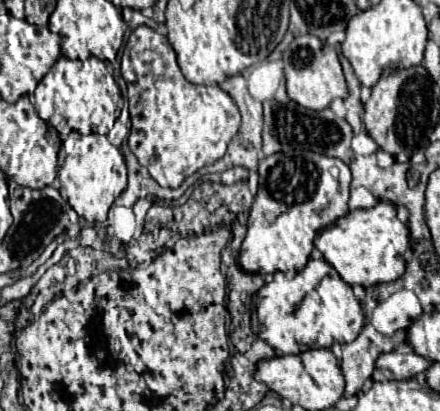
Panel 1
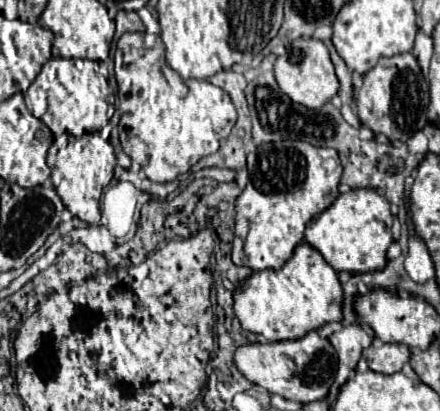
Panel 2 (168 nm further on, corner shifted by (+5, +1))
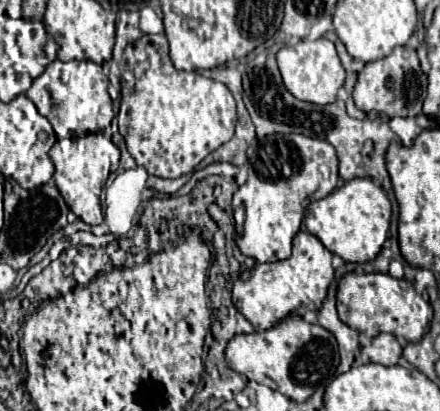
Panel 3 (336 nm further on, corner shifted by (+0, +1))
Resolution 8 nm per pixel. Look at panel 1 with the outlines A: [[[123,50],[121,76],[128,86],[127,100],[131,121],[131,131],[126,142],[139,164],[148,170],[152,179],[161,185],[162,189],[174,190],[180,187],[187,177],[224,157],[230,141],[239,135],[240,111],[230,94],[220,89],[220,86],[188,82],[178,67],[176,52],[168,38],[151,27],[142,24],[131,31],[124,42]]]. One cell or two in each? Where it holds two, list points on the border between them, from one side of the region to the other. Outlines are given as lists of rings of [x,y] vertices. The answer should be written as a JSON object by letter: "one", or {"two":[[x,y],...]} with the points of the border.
{"A":"one"}

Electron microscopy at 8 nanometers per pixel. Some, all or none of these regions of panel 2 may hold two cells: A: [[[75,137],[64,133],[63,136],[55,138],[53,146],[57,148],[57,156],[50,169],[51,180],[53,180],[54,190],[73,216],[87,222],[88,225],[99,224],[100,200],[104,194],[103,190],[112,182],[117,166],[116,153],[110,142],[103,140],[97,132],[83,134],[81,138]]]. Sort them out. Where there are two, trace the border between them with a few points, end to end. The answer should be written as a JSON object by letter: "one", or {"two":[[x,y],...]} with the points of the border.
{"A":"one"}

